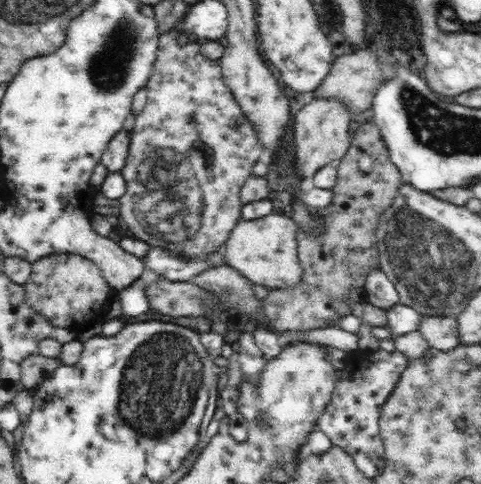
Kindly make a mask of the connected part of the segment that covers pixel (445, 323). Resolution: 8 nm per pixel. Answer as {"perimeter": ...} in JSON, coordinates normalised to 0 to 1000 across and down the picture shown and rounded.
{"perimeter":[[[879,653],[871,684],[890,705],[892,717],[938,725],[956,713],[946,655]]]}

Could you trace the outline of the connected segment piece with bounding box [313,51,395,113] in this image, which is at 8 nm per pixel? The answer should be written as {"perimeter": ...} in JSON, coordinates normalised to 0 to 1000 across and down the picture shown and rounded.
{"perimeter":[[[751,105],[734,112],[719,112],[699,118],[690,145],[669,165],[669,178],[657,186],[653,198],[694,202],[711,209],[730,231],[746,233],[765,227],[778,207],[780,190],[786,190],[786,180],[792,174],[802,174],[802,165],[821,159],[819,138],[786,132],[786,122],[773,105]]]}

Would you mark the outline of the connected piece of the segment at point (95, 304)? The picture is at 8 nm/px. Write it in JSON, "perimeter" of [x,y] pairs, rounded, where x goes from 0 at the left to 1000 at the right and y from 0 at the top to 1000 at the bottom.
{"perimeter":[[[108,523],[67,543],[62,579],[50,583],[56,628],[71,645],[94,653],[96,661],[135,680],[152,680],[179,653],[206,653],[243,607],[227,583],[210,568],[208,552],[185,533],[162,525]]]}

